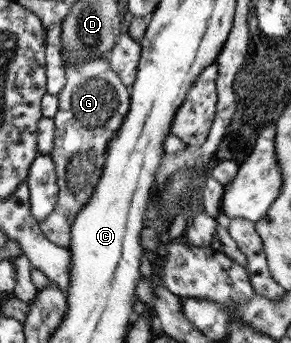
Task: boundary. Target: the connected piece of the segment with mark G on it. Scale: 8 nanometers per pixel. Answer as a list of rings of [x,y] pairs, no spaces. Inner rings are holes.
[[[107,57],[82,59],[75,66],[65,66],[67,83],[56,95],[58,109],[54,116],[54,144],[50,156],[58,175],[58,202],[54,212],[37,223],[49,241],[67,249],[71,224],[90,200],[105,163],[108,143],[130,111],[130,90],[111,69]]]

